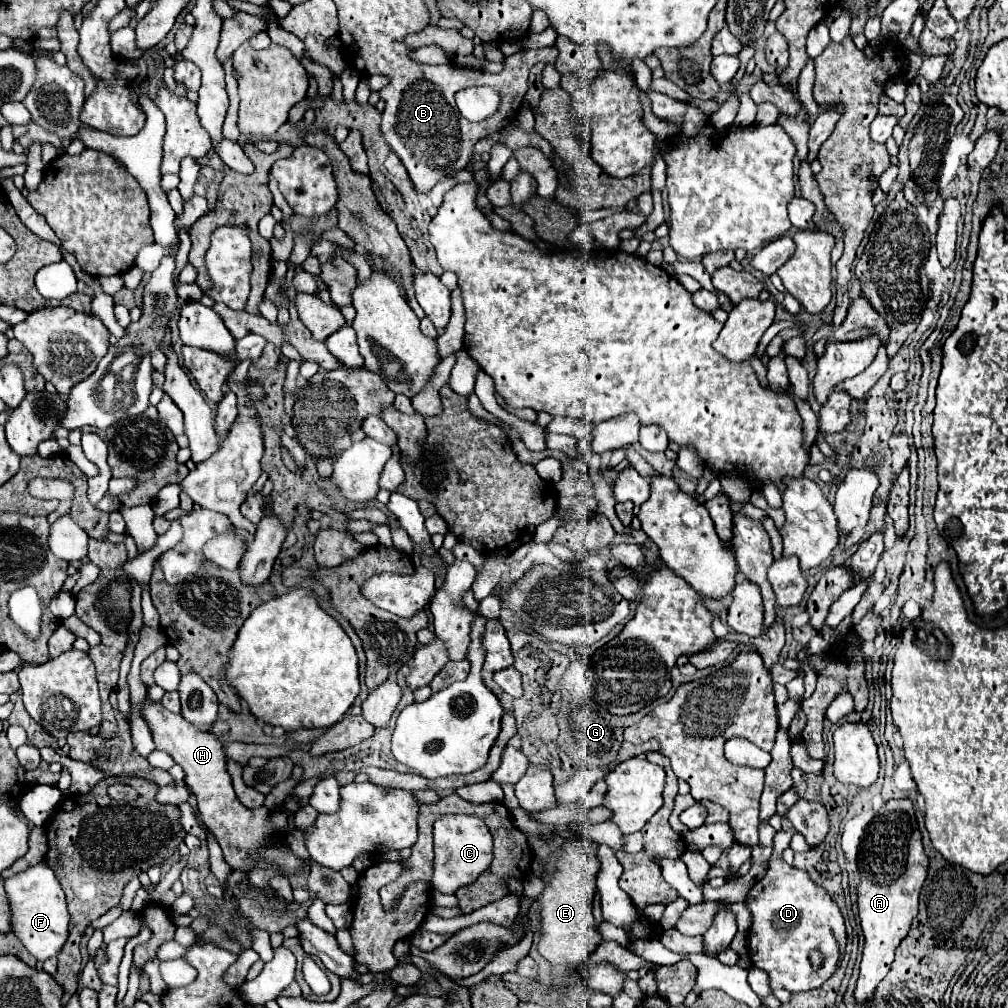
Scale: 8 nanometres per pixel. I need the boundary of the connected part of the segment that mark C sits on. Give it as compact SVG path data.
M445 815L435 821L435 859L433 859L433 879L431 889L443 895L455 893L459 887L473 883L481 873L485 873L493 861L493 839L487 825L473 815Z

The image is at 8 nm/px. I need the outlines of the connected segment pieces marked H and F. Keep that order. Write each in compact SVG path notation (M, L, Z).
M145 701L141 713L151 727L157 749L167 751L173 757L173 761L183 767L185 781L187 781L187 785L191 785L191 789L197 797L197 807L199 807L201 819L207 825L207 829L215 835L217 843L223 849L223 857L231 865L231 869L235 869L235 871L251 869L253 859L257 857L257 853L261 853L263 857L277 861L285 869L287 875L299 873L299 867L303 867L303 861L289 851L279 851L271 843L275 829L269 823L269 809L267 807L247 809L239 803L239 799L233 791L233 785L231 785L231 777L227 773L227 757L223 753L223 743L213 733L195 729L181 715L169 713L161 703Z
M43 863L29 867L27 871L5 879L5 891L11 903L11 931L19 937L25 949L37 957L37 961L55 957L69 935L69 911L65 905L65 893L53 871Z

